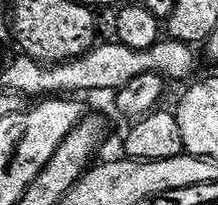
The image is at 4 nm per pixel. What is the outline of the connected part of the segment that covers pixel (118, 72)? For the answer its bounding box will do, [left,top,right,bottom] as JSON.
[57,40,197,92]

